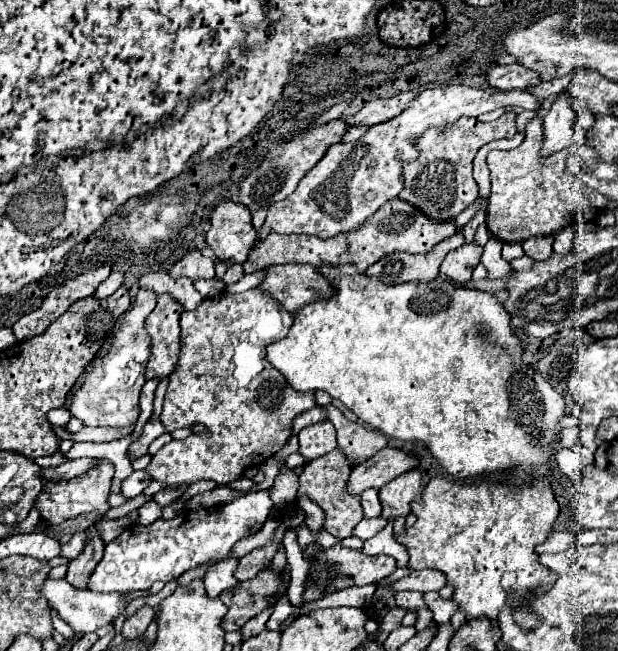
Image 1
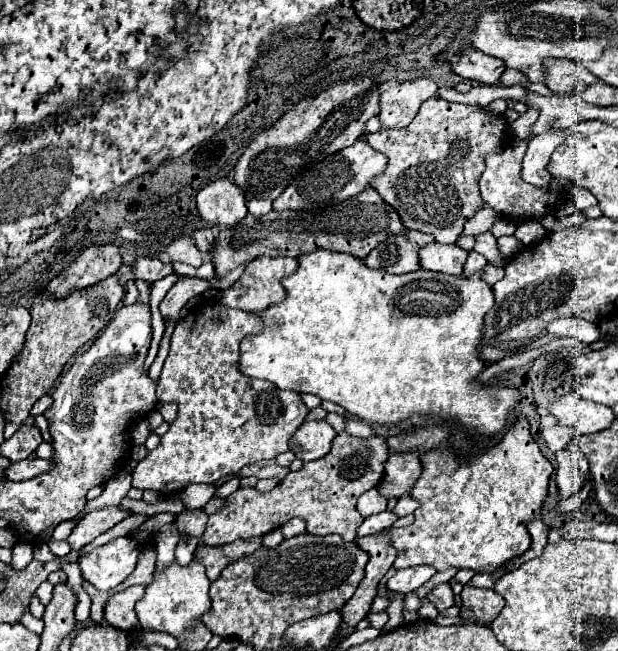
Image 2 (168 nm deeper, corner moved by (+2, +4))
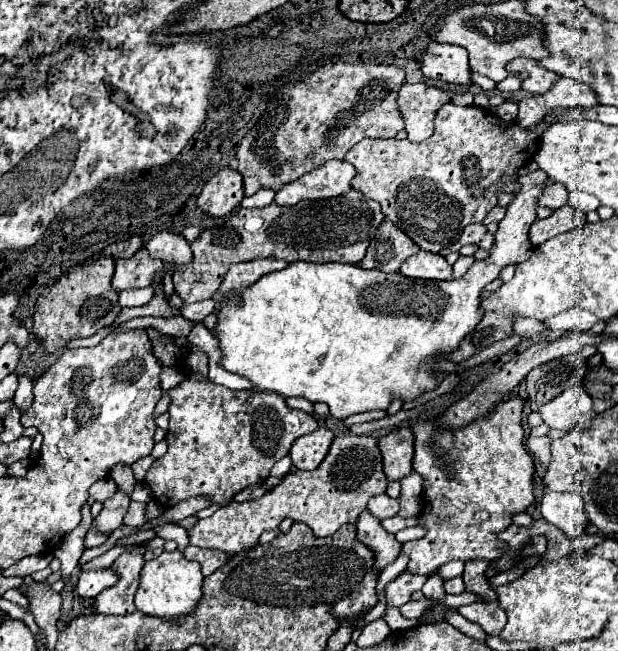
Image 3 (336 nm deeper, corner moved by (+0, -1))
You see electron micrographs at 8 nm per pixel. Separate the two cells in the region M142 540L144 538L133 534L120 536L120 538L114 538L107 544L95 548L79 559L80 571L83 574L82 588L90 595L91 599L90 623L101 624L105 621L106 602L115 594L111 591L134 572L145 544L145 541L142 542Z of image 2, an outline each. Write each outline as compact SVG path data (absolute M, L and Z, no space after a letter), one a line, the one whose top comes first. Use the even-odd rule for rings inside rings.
M133 534L120 536L81 556L83 579L88 579L98 591L112 591L134 572L145 544L142 540Z
M83 579L82 588L90 595L91 599L90 623L103 623L105 621L104 608L106 607L106 602L108 602L108 599L115 593L111 591L96 590L88 579Z

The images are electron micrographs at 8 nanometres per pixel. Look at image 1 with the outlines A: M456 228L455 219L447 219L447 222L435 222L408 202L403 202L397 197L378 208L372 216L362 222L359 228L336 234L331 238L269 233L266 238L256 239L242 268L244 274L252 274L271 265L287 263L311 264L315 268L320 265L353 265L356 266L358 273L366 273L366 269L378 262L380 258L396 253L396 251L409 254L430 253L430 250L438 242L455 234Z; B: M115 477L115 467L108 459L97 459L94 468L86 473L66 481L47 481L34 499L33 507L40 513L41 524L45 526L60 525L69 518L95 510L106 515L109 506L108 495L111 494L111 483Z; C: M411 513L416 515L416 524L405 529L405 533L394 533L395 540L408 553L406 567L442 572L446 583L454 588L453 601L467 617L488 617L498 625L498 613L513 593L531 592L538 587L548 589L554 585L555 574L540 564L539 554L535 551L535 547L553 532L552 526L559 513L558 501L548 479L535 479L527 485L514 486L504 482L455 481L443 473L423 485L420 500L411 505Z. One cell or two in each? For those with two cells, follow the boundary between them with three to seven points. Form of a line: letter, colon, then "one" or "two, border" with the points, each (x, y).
A: one
B: one
C: one

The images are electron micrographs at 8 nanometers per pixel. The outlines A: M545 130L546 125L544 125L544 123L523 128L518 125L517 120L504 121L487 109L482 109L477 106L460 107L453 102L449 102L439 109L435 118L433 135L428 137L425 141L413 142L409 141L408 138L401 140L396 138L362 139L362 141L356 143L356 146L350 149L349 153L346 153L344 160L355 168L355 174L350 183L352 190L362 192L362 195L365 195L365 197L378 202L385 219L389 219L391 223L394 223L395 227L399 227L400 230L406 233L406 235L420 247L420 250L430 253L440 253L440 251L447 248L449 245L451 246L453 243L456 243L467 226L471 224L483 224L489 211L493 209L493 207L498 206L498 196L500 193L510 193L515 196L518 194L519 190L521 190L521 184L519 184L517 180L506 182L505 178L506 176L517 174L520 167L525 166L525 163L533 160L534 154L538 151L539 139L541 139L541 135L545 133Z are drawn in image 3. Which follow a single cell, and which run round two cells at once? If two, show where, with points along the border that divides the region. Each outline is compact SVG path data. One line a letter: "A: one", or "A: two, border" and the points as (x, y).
A: one

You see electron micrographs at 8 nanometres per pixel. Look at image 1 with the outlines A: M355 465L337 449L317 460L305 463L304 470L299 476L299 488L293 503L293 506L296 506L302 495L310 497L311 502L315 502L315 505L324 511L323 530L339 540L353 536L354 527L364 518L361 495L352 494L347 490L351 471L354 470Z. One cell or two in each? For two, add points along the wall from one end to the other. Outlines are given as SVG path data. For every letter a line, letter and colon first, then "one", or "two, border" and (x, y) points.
A: one

